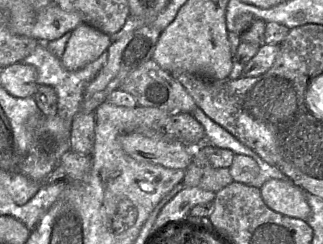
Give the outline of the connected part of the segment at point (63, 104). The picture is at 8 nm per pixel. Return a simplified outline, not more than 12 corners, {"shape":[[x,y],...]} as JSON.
{"shape":[[46,42],[21,62],[37,69],[38,85],[51,86],[64,120],[80,111],[87,86],[102,70],[107,52],[66,70]]}

